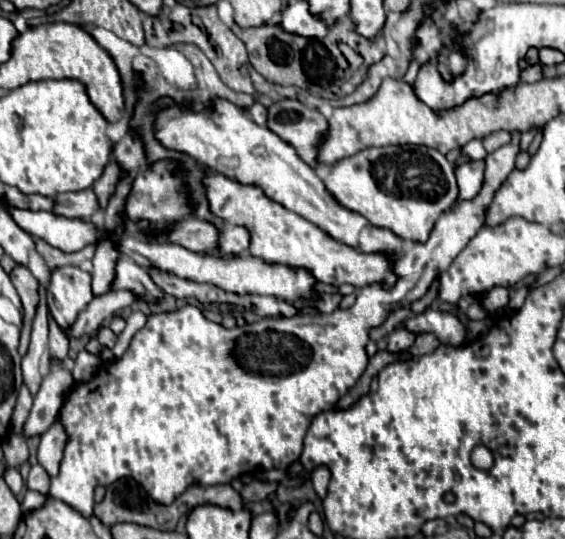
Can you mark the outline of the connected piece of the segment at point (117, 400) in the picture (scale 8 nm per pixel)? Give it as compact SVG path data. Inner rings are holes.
M512 132L512 142L498 148L496 152L488 154L486 156L486 170L484 170L484 184L482 184L482 190L472 198L472 200L462 200L458 202L452 210L444 212L438 222L434 224L432 232L430 232L430 238L426 244L414 244L412 250L408 250L406 254L402 254L396 264L394 264L394 272L400 276L400 280L396 282L396 286L392 290L384 290L380 284L372 284L372 286L366 286L358 292L358 298L356 298L356 304L350 308L350 310L334 310L332 314L296 314L292 318L264 318L260 322L254 322L254 324L246 324L242 328L232 328L232 330L226 330L222 328L220 324L214 324L214 322L208 322L202 312L194 306L184 306L182 310L178 312L172 312L172 314L152 314L148 316L148 322L142 330L138 330L128 346L128 350L124 352L122 358L114 360L114 362L106 362L102 364L102 368L96 372L96 376L90 380L90 382L84 382L84 384L76 384L74 390L68 394L62 410L60 410L60 418L62 418L62 424L64 424L64 430L68 432L68 444L66 444L66 450L64 450L64 458L62 458L62 464L60 464L60 474L56 478L52 478L52 486L50 486L50 492L48 496L52 498L58 498L66 504L70 504L72 508L76 508L80 514L84 514L86 518L92 514L92 506L94 506L94 488L98 484L110 484L118 478L134 478L138 480L150 498L162 502L162 504L170 504L176 496L180 496L190 484L200 484L200 486L212 486L212 484L228 484L232 482L236 476L240 476L242 472L252 472L252 470L270 470L270 468L280 468L280 470L286 470L292 462L296 462L300 458L300 452L302 452L302 440L304 440L304 434L312 422L312 418L320 412L326 412L326 410L332 410L336 406L336 402L358 382L358 378L364 374L366 370L366 362L368 362L368 356L366 356L366 342L368 342L368 332L370 328L374 326L380 326L386 316L392 312L392 310L398 310L398 308L404 308L404 306L412 306L412 302L420 300L426 290L430 288L432 280L438 278L438 274L442 274L442 270L446 270L446 266L450 266L450 262L454 262L454 258L466 248L466 242L470 242L470 238L474 238L474 234L478 234L478 230L484 226L484 220L486 220L486 210L494 198L494 194L498 192L498 188L502 186L502 182L508 178L508 174L514 170L514 160L516 160L516 154L518 154L518 140L520 140L520 134L518 132Z

